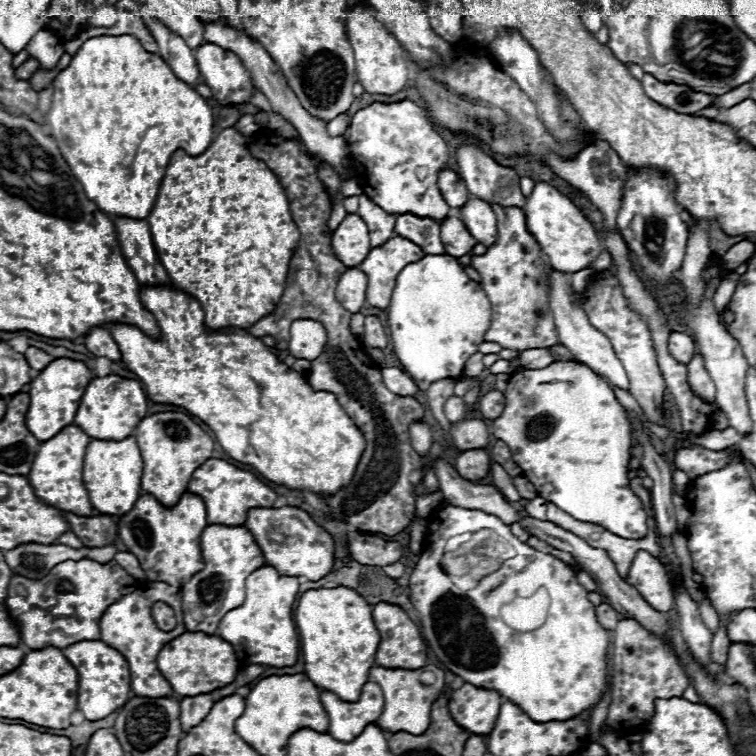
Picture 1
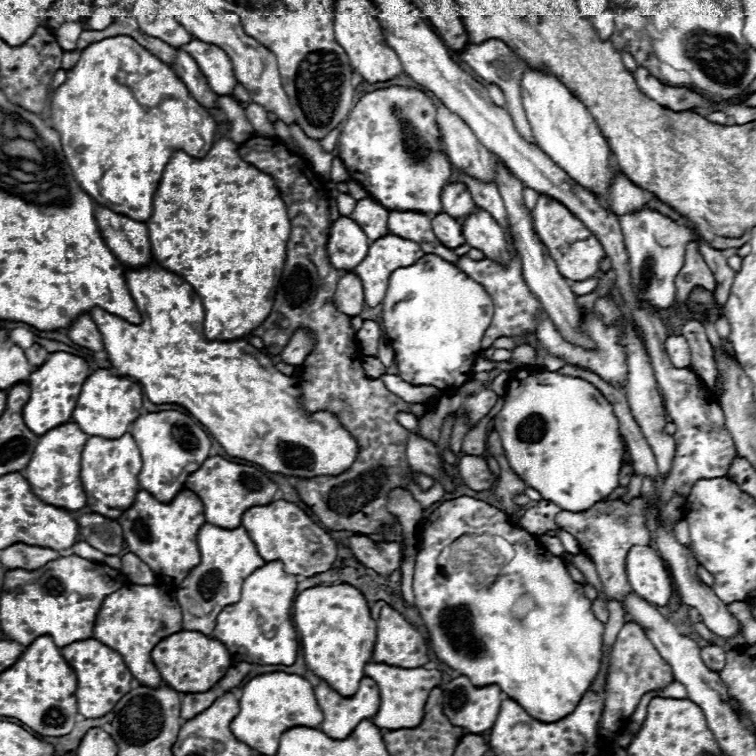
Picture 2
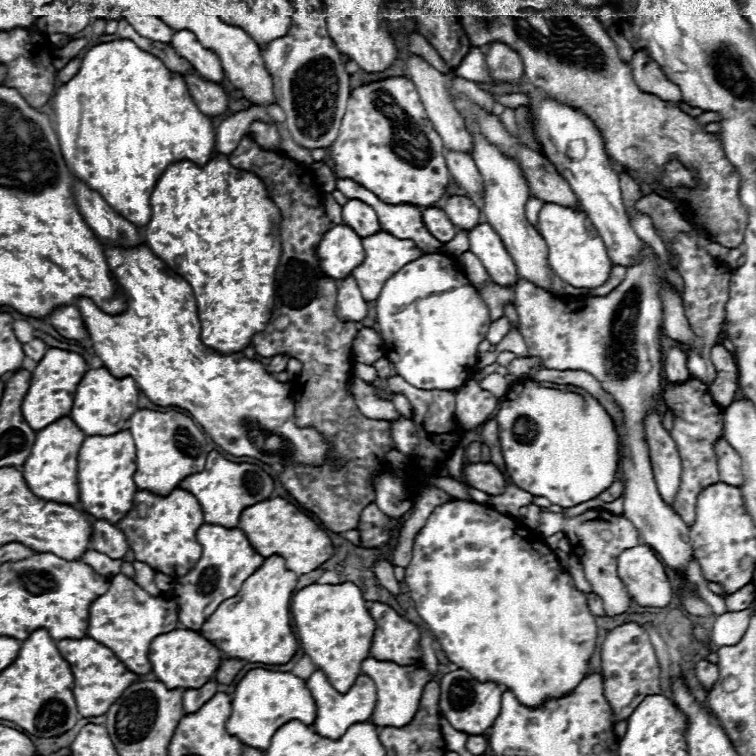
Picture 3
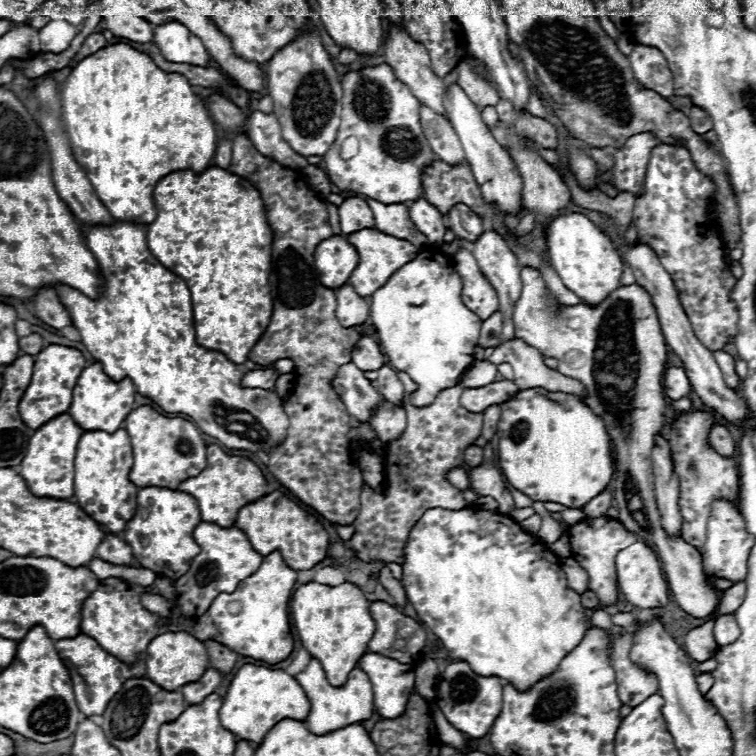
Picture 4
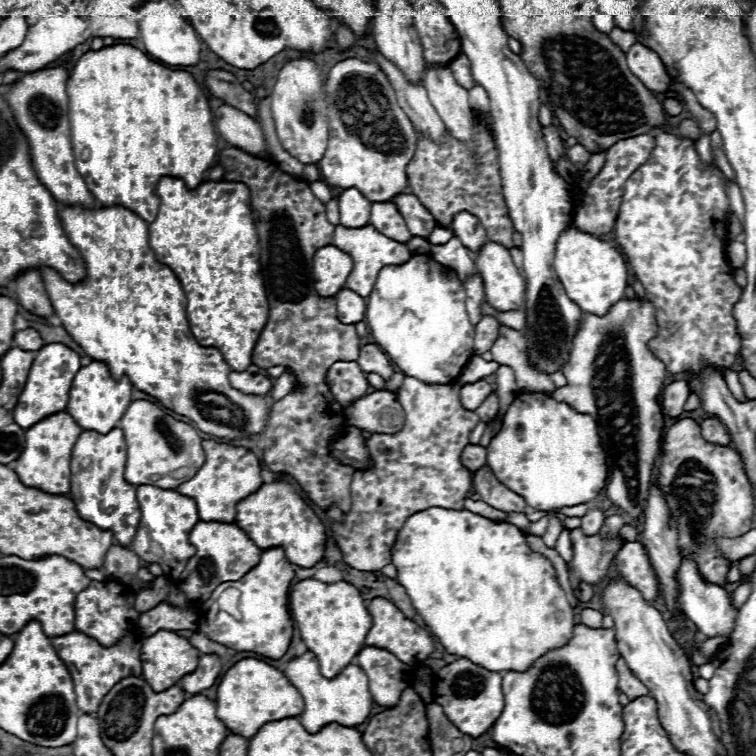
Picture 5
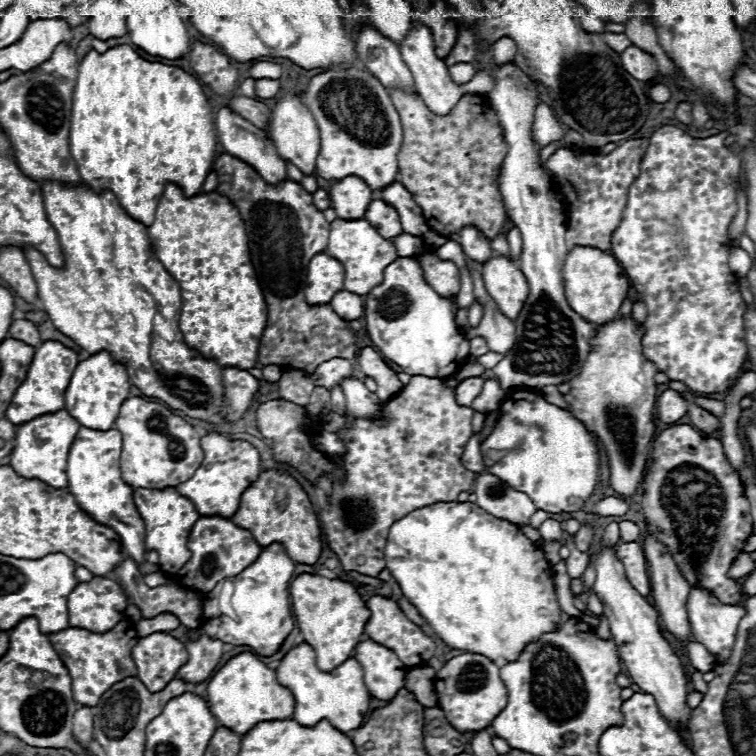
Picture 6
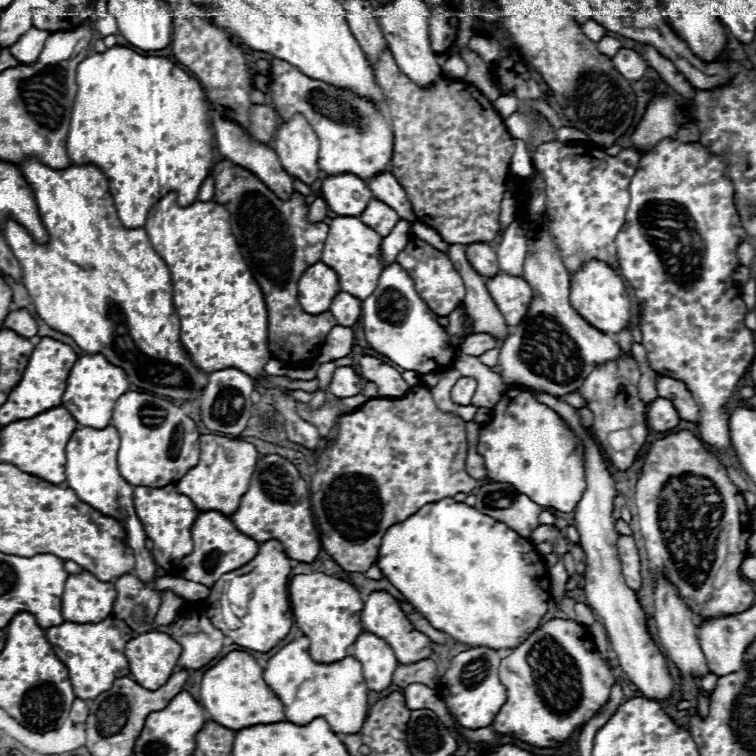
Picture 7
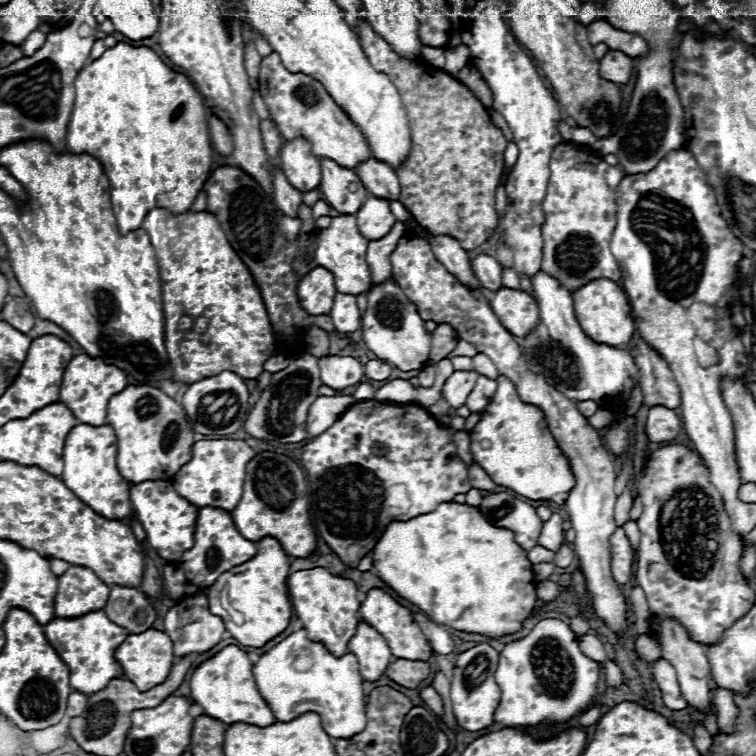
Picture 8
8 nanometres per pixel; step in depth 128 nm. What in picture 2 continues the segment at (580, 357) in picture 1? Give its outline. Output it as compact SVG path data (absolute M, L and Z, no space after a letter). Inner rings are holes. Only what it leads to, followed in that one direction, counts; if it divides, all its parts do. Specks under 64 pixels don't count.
M496 162L496 176L494 176L494 184L498 186L498 192L502 196L502 202L506 206L506 216L508 216L508 224L510 224L510 236L512 236L512 246L516 250L516 254L520 256L522 262L522 278L524 282L530 286L530 290L534 292L534 296L538 296L542 308L546 310L546 314L550 316L550 320L554 322L554 326L564 334L566 340L580 344L580 346L592 346L592 342L578 332L578 320L580 320L580 310L576 306L576 296L572 294L566 278L560 276L554 260L550 258L550 252L546 250L546 246L540 242L538 234L534 232L532 226L532 214L528 208L524 208L524 200L522 200L522 192L524 192L524 184L500 162Z

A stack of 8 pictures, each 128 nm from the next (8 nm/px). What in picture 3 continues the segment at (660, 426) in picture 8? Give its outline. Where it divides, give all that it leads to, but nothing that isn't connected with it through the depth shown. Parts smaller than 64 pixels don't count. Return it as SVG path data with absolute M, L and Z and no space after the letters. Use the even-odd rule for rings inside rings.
M680 346L668 348L664 356L664 380L668 384L682 384L690 378L688 366L686 366L686 352Z

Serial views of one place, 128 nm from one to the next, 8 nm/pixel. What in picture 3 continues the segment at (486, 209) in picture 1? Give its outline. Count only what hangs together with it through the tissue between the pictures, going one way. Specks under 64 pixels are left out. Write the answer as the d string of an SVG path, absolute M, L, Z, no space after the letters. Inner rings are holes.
M488 222L478 224L474 230L470 230L468 240L470 252L476 254L476 258L482 262L492 280L498 282L498 286L514 286L518 282L520 276L514 266L514 260L510 258L500 236Z

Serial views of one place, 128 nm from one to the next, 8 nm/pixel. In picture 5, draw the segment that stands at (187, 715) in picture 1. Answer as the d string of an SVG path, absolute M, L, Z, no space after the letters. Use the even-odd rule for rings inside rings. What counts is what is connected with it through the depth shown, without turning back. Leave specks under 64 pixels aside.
M200 654L198 668L192 674L186 674L178 680L178 686L188 694L198 694L204 688L210 688L222 672L220 656L216 654Z

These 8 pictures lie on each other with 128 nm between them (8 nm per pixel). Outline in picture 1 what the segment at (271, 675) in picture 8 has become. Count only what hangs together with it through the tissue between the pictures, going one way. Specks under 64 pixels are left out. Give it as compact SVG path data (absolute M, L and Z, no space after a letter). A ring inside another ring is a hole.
M366 682L358 702L344 702L336 694L324 690L320 702L328 714L328 734L336 740L354 740L364 726L378 720L382 714L382 690L376 682Z

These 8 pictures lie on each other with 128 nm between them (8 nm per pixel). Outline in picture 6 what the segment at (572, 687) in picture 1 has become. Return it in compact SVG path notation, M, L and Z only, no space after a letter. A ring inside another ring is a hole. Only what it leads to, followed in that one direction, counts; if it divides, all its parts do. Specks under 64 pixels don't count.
M436 502L424 508L418 508L414 512L410 512L408 516L400 518L398 522L394 522L394 526L390 528L390 534L386 538L386 548L384 548L384 562L386 562L386 570L390 570L390 574L396 578L400 590L404 592L404 596L414 604L414 608L420 612L422 618L426 618L426 622L432 626L432 630L450 646L456 650L466 650L466 652L474 652L474 654L484 654L490 660L496 658L506 658L508 662L516 660L520 656L520 652L524 650L524 646L536 638L540 638L544 632L552 632L558 628L558 620L560 620L560 606L556 604L556 592L554 592L554 574L552 574L552 566L548 564L548 560L544 558L544 552L540 550L540 546L536 546L532 540L528 540L520 528L512 522L494 518L492 514L486 514L482 508L478 508L474 502Z

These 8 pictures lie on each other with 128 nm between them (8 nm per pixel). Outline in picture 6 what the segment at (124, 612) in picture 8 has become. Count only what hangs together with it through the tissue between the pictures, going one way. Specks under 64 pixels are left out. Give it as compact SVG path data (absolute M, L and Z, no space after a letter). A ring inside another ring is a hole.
M126 558L120 566L116 566L108 578L114 580L118 586L122 586L126 600L128 600L128 606L138 606L142 618L154 618L156 614L170 612L170 614L178 616L180 622L188 628L198 628L202 624L202 596L200 594L190 592L190 590L186 592L176 586L156 586L156 588L146 586L144 576L140 574L138 564L132 558Z

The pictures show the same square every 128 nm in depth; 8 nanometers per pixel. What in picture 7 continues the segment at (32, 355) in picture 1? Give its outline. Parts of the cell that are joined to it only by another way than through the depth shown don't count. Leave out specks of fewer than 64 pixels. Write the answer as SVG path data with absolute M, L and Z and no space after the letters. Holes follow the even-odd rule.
M18 308L14 312L10 312L2 324L4 328L10 328L14 330L16 334L24 336L24 338L32 338L36 336L36 320L32 318L32 314L26 310L26 308Z

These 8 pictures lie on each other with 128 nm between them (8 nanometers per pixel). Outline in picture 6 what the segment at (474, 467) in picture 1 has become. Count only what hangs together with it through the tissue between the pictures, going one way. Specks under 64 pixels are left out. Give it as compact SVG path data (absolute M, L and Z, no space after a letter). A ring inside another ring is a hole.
M488 472L478 474L472 490L476 494L476 504L482 510L518 526L528 524L530 516L538 510L526 494L506 486L506 482Z

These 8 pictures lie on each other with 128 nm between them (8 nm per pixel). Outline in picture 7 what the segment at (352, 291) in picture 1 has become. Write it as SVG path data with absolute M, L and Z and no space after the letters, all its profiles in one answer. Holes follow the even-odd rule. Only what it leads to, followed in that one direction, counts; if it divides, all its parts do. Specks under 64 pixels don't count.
M338 292L330 304L330 312L332 316L336 318L336 322L340 326L346 326L346 328L352 328L358 320L360 320L360 314L362 314L362 302L358 298L354 298L352 294L348 292Z

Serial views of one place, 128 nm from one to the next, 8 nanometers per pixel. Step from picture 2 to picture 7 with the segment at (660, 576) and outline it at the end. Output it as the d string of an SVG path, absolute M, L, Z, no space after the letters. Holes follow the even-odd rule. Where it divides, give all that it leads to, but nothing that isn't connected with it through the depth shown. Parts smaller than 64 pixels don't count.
M620 534L616 546L622 560L622 576L632 590L638 590L642 586L642 576L640 576L640 556L634 538Z

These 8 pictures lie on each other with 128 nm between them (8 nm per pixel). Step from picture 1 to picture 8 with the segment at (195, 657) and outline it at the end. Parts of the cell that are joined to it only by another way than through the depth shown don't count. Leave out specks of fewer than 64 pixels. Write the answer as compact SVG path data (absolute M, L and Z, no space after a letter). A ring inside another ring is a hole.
M154 628L140 634L128 634L116 648L114 658L120 662L124 676L134 682L138 690L146 692L166 680L174 662L172 640L168 634Z

